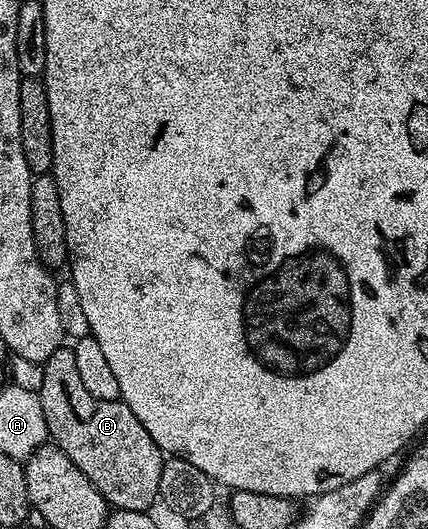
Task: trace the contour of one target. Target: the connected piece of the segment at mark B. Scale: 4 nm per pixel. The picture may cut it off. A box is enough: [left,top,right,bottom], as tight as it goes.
[37,346,165,512]

